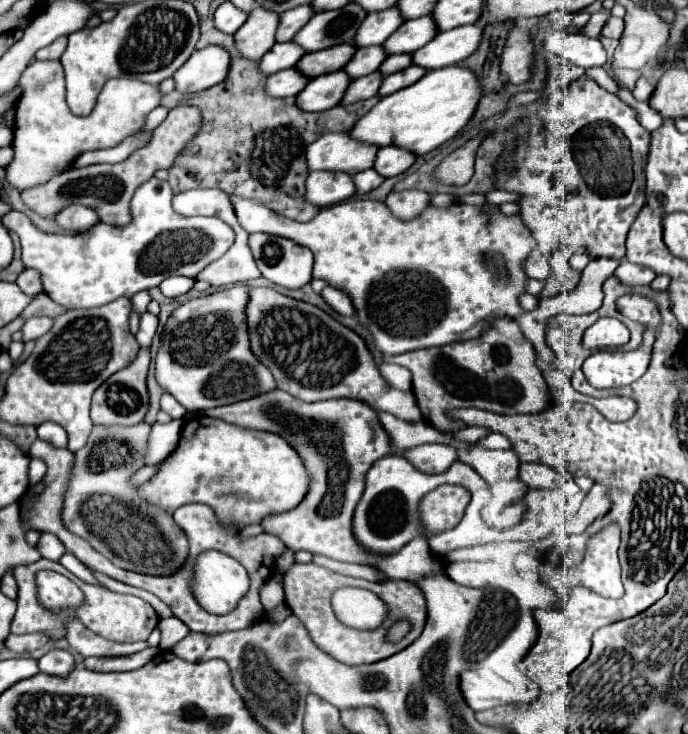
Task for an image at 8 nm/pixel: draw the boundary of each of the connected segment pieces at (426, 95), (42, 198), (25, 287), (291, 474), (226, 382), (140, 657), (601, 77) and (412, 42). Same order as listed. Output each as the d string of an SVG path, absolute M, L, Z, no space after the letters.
M450 65L428 71L418 83L382 97L380 103L354 125L350 135L364 143L374 143L380 147L398 145L416 155L424 155L464 129L464 125L472 119L480 97L482 85L472 69L464 65Z
M178 105L170 109L168 117L154 129L152 141L134 151L126 161L116 163L116 165L88 165L82 169L70 169L60 175L54 175L48 183L34 185L26 191L22 191L22 201L36 211L42 217L54 217L60 209L80 203L86 207L92 207L102 223L108 225L128 225L132 221L130 217L130 199L134 191L146 183L158 169L170 169L174 165L178 153L188 145L190 137L198 135L202 123L202 113L198 107L192 105Z
M24 269L18 279L16 279L16 285L26 293L26 295L36 295L42 291L42 283L40 283L40 275L34 271L34 269Z
M190 419L178 447L164 459L160 471L138 493L160 509L174 513L186 503L210 505L222 523L232 523L240 529L250 523L260 523L266 515L294 509L306 495L310 477L296 449L282 437L270 431L242 429L222 419Z
M248 285L216 291L180 305L168 317L156 355L156 379L188 411L208 411L276 389L270 369L250 353L246 333L248 295Z
M144 649L140 653L128 655L128 657L88 657L84 659L84 667L92 671L134 671L142 665L150 663L156 657L158 649Z
M590 69L590 71L586 71L586 75L592 77L592 79L596 79L608 93L612 93L612 95L618 93L618 83L608 75L606 69Z
M424 15L414 21L406 21L396 33L388 37L384 49L388 53L414 53L414 49L420 49L436 35L438 35L438 27L434 25L434 17Z

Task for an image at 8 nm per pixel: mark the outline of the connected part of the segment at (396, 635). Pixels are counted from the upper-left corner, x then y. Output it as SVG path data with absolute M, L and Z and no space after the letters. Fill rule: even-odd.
M398 621L398 623L394 623L392 629L388 631L388 639L390 639L390 641L400 641L400 639L408 633L408 629L410 629L410 625L408 625L406 621Z

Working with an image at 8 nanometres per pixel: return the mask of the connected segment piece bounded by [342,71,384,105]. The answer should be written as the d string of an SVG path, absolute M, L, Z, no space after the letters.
M374 71L370 75L366 75L366 77L354 79L350 83L350 87L346 89L342 103L348 105L348 103L356 103L356 101L364 101L364 99L374 97L378 93L380 85L382 85L382 79L384 79L384 75L380 71Z

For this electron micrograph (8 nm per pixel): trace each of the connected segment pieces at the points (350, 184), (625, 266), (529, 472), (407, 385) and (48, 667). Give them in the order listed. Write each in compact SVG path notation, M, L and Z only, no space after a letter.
M314 171L306 181L306 199L318 207L328 207L350 199L356 193L352 175Z
M622 261L620 267L614 271L614 275L626 285L648 285L656 277L652 269L646 269L644 265L634 265L630 261Z
M522 463L518 477L532 489L554 489L558 487L558 479L560 479L554 467L542 463Z
M382 363L380 365L380 373L386 377L386 381L402 391L410 391L412 389L412 381L410 381L410 371L402 365L394 365L394 363Z
M52 649L38 661L38 667L42 673L66 677L74 669L74 657L64 649Z

